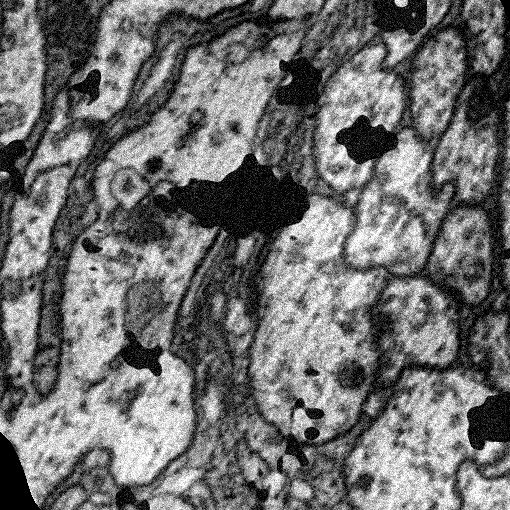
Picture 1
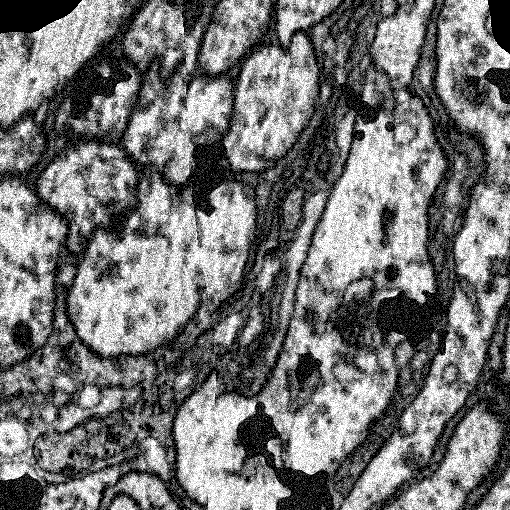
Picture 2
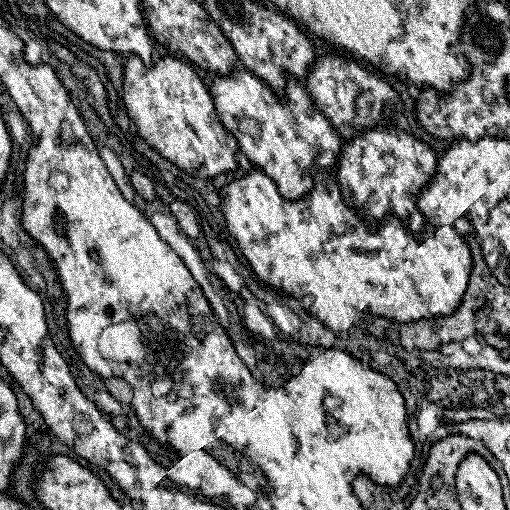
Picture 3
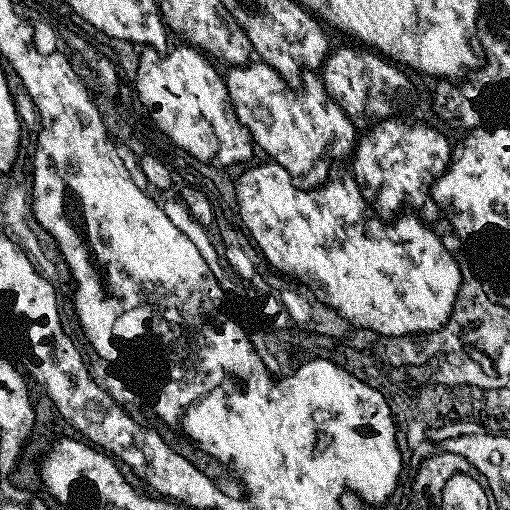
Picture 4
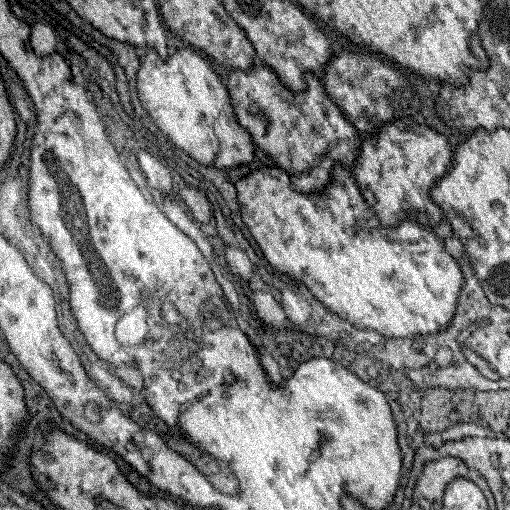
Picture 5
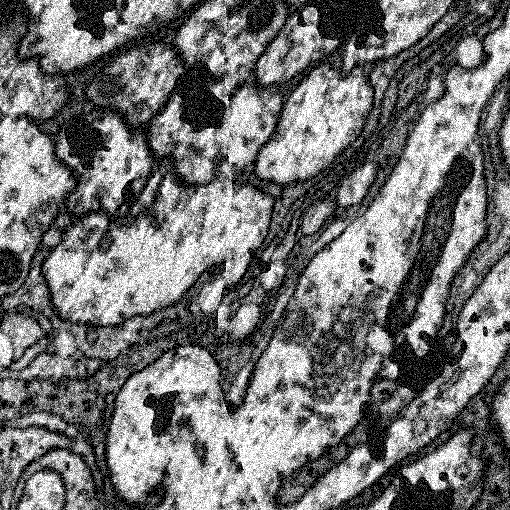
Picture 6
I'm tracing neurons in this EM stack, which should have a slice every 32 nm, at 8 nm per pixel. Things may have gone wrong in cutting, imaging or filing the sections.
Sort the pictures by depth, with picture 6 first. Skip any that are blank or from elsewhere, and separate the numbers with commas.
6, 5, 4, 3, 2, 1

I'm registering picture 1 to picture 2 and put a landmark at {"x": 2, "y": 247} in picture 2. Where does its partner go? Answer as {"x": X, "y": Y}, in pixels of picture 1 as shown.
{"x": 436, "y": 431}

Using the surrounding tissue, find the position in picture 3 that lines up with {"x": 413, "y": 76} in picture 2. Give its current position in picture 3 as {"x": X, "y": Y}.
{"x": 32, "y": 128}

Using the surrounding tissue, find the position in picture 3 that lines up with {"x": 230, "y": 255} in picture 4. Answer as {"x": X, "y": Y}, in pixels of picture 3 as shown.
{"x": 216, "y": 268}

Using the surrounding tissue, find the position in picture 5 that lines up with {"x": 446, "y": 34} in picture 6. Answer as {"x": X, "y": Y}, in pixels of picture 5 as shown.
{"x": 64, "y": 21}

